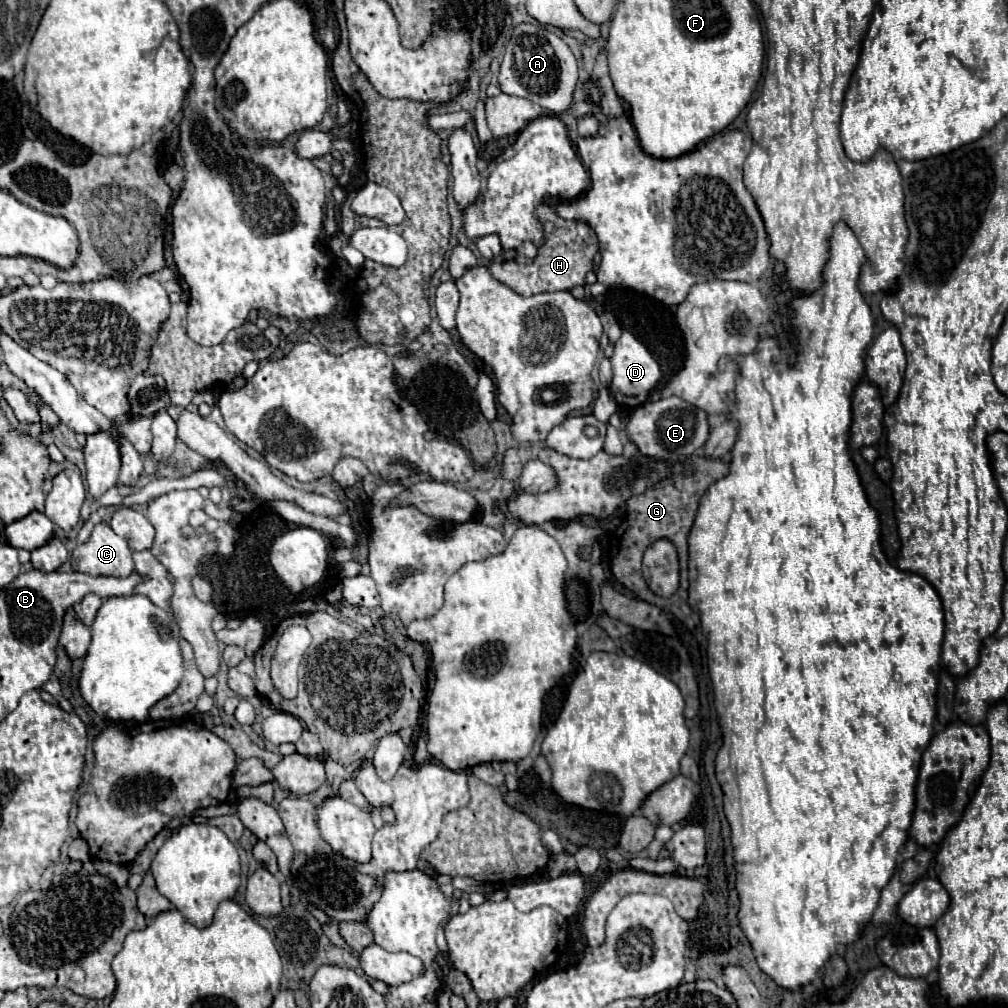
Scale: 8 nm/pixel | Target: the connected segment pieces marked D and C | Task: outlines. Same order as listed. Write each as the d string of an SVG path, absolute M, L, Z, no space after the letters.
M623 331L619 341L615 343L615 351L611 357L611 367L613 367L613 381L611 381L611 395L615 401L623 407L637 407L645 403L657 381L661 379L661 369L659 363L651 357L645 345L641 345L629 331Z
M107 523L95 525L91 537L71 551L73 571L105 577L129 577L133 573L133 553L123 537Z

